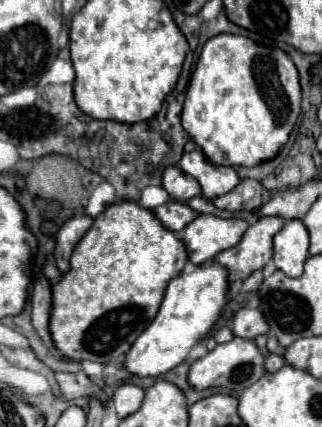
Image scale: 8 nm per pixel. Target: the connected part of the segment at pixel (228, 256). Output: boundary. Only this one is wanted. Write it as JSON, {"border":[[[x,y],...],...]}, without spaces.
{"border":[[[258,218],[252,226],[248,226],[236,246],[214,256],[214,262],[228,270],[230,286],[236,280],[246,280],[252,272],[264,268],[264,264],[272,258],[272,238],[282,226],[282,218]]]}

